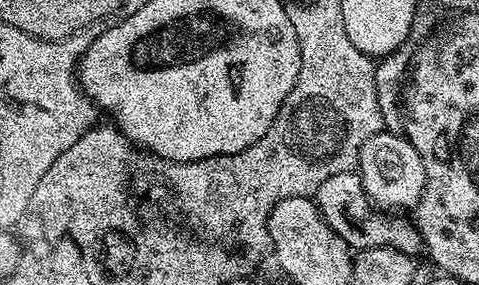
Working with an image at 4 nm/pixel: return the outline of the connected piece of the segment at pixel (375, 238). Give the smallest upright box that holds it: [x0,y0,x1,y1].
[313,171,424,257]

